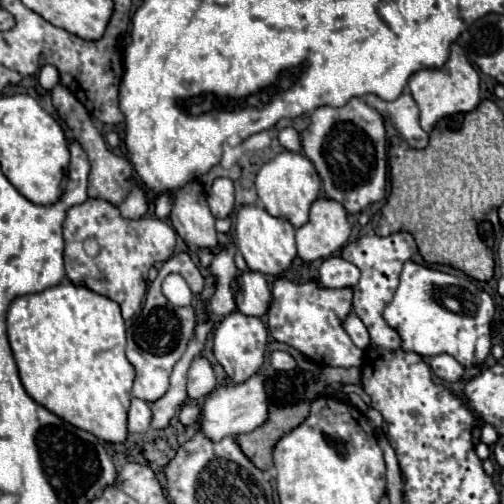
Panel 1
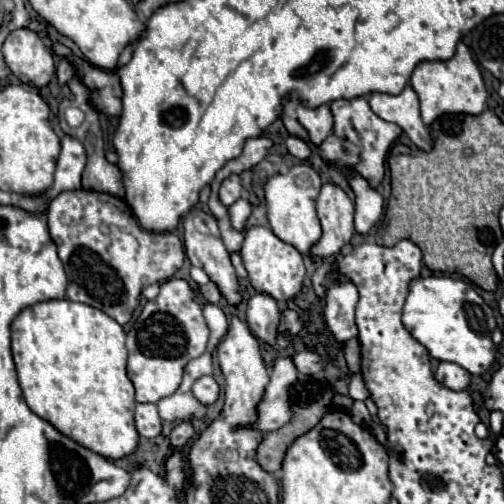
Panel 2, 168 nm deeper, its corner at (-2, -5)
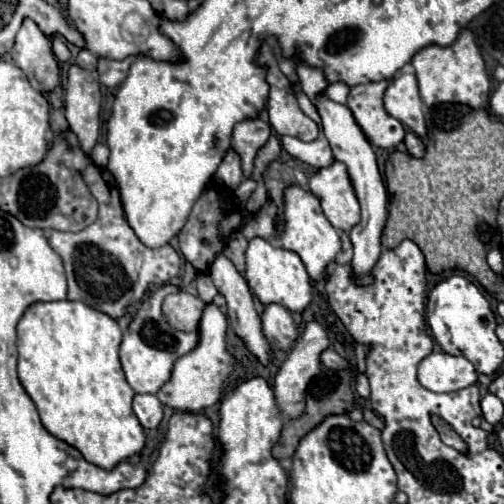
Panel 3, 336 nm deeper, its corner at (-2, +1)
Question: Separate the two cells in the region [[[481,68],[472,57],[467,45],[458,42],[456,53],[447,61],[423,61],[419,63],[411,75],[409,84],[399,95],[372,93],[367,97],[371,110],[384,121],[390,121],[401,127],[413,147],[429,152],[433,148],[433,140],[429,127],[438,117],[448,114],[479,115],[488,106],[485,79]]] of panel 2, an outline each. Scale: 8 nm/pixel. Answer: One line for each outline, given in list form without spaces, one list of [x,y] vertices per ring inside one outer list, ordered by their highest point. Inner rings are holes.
[[[458,42],[456,53],[447,61],[423,61],[419,63],[409,80],[410,87],[417,93],[423,124],[430,127],[438,117],[448,114],[479,115],[488,106],[485,79],[481,68],[472,57],[467,45]]]
[[[407,84],[399,95],[372,93],[367,100],[377,116],[401,127],[415,149],[429,152],[433,148],[429,127],[425,126],[421,119],[418,95],[410,84]]]

